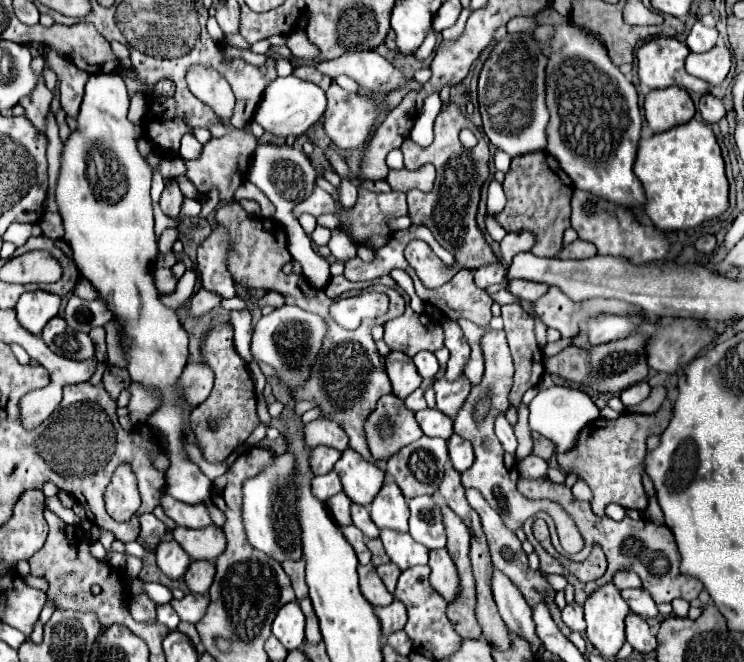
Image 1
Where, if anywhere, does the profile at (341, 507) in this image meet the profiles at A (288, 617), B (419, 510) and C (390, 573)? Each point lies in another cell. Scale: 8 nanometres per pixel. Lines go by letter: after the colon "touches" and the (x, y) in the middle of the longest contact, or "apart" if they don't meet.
A: apart
B: apart
C: apart

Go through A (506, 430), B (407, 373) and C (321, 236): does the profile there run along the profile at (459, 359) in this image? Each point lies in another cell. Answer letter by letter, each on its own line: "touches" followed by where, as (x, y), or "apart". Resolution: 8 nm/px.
A: apart
B: apart
C: apart

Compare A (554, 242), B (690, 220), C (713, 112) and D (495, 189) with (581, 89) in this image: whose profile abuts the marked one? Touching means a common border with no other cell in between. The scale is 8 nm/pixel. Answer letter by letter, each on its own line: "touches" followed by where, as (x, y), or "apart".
A: touches (560, 167)
B: touches (636, 175)
C: apart
D: apart

